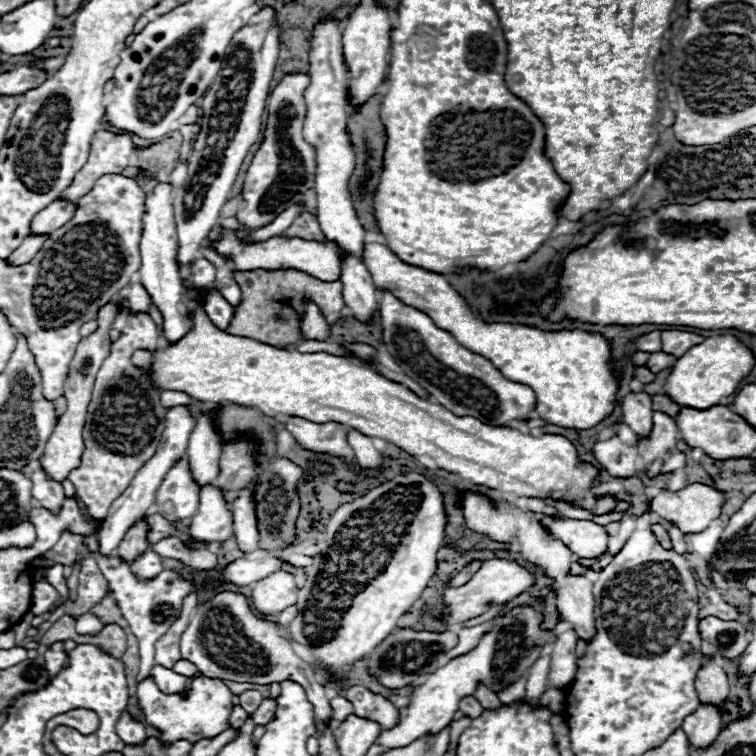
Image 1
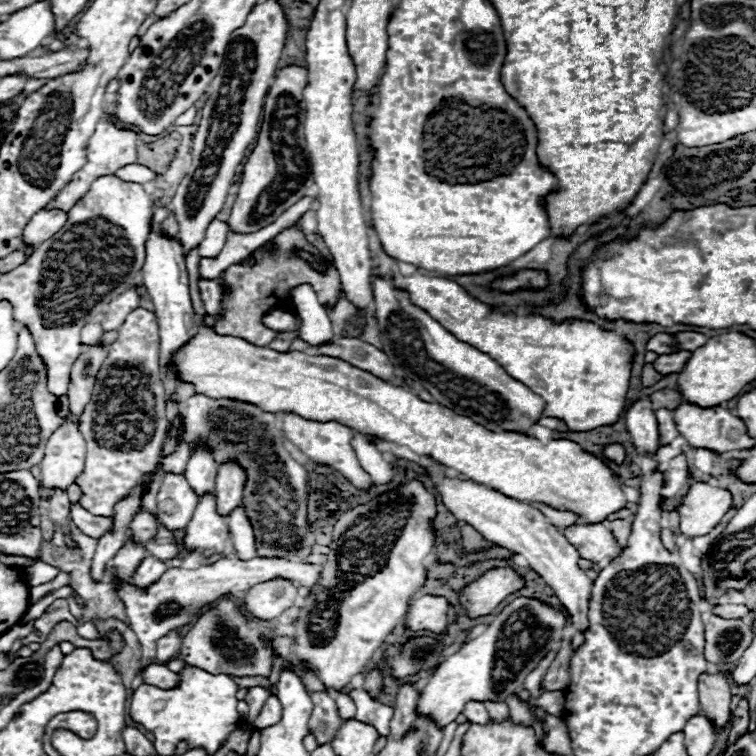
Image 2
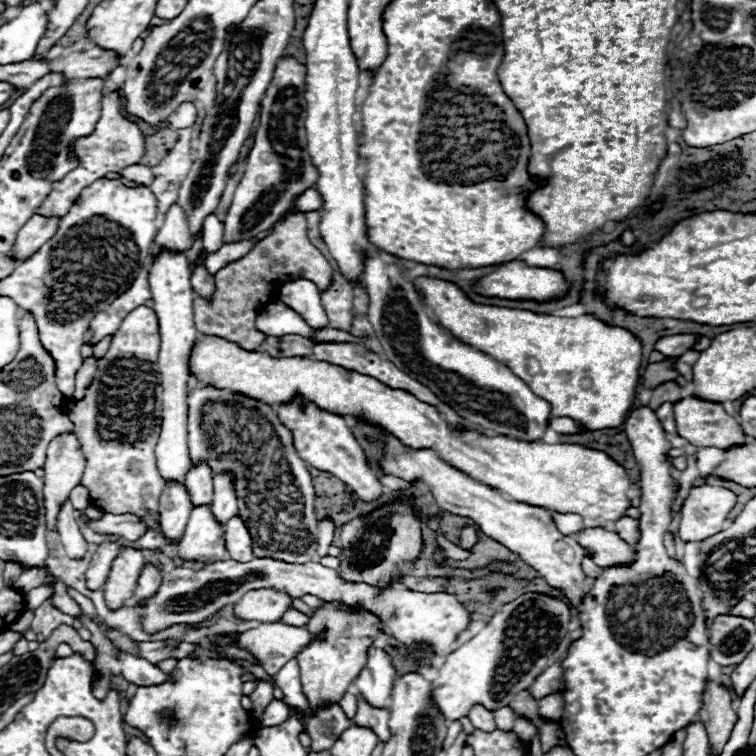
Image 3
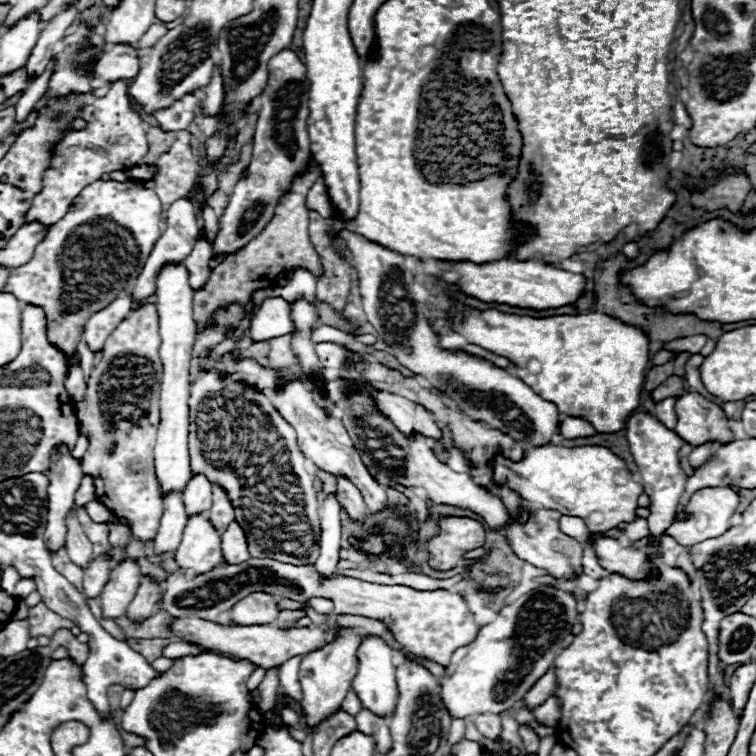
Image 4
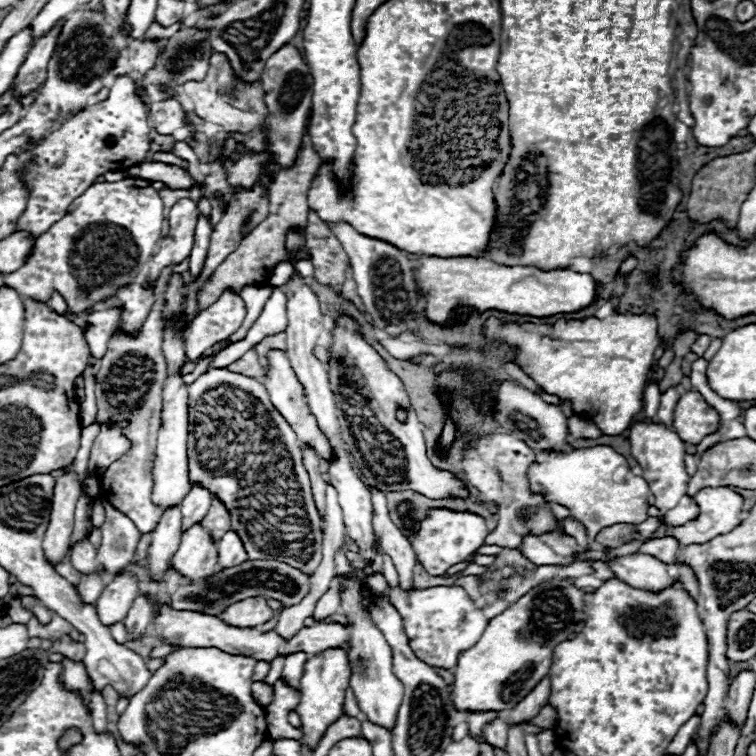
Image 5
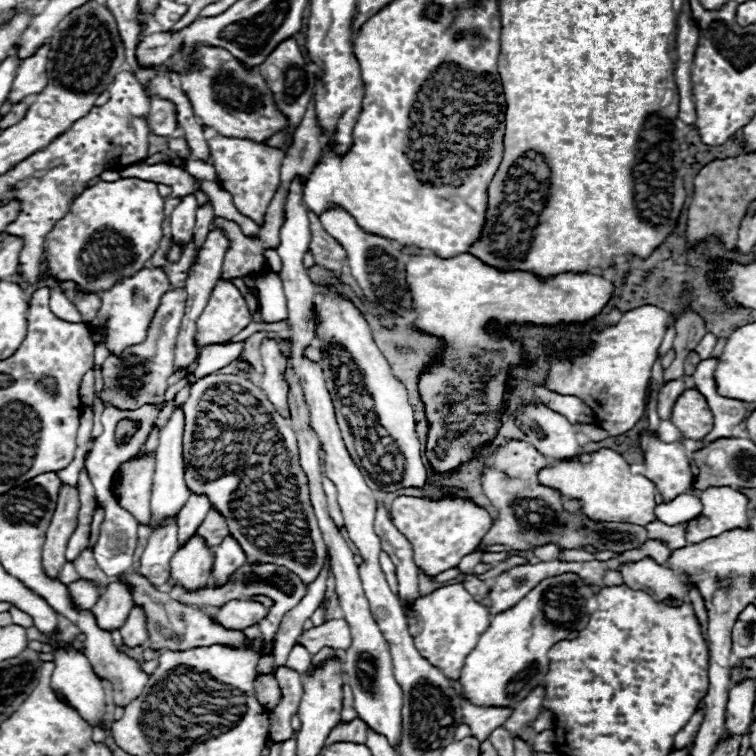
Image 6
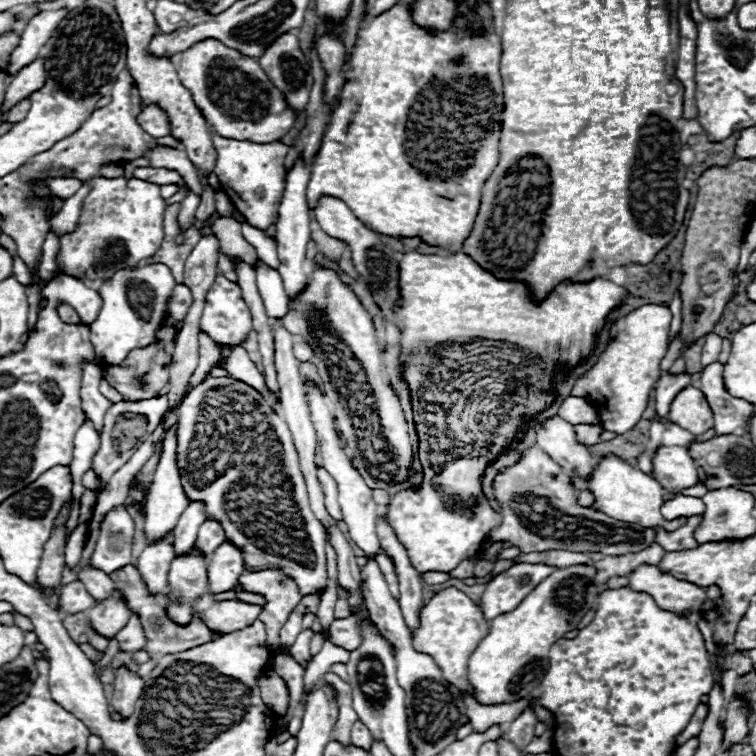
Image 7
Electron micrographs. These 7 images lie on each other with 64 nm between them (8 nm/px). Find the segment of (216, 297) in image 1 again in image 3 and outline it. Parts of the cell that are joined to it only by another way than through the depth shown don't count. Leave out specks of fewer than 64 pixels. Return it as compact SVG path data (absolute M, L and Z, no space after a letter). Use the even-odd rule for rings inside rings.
M200 254L200 258L198 258L198 268L196 268L194 274L192 274L192 288L194 288L194 292L196 292L198 296L204 296L206 300L210 300L210 298L214 296L214 292L216 292L216 286L214 286L214 278L208 276L206 268L202 266L202 260L204 260L206 256L208 256L208 254Z

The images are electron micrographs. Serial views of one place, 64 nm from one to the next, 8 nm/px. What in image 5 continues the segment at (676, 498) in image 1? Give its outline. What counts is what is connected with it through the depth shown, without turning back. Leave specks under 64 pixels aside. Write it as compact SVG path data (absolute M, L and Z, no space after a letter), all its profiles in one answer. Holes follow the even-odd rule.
M720 486L720 488L704 488L704 490L700 490L700 492L694 496L694 502L698 504L698 510L700 510L698 516L696 516L696 520L691 520L682 526L675 527L662 524L658 530L652 536L646 538L646 540L630 542L630 544L624 544L624 546L612 550L612 556L632 554L632 552L636 552L644 542L665 536L671 536L683 545L702 544L702 542L706 542L706 540L712 540L712 538L716 538L716 536L720 536L720 534L730 532L732 528L736 528L736 526L740 524L738 514L740 514L740 508L742 508L742 496L736 494L734 490L730 490L728 486Z

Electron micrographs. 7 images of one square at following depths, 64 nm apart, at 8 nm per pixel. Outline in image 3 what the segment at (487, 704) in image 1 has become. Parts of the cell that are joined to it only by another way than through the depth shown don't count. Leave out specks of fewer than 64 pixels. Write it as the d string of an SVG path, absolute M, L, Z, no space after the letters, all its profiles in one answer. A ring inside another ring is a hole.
M504 706L504 708L496 708L496 710L492 710L492 716L494 716L498 728L502 728L502 730L512 730L514 712L512 712L510 706Z

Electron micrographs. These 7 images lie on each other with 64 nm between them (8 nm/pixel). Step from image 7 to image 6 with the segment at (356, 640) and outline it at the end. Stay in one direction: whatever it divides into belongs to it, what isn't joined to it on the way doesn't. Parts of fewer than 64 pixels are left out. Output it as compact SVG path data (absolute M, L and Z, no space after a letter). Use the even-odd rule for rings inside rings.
M330 620L320 626L314 626L310 630L304 630L296 644L302 644L312 656L320 652L322 648L334 648L334 650L346 650L352 642L350 628L346 620Z

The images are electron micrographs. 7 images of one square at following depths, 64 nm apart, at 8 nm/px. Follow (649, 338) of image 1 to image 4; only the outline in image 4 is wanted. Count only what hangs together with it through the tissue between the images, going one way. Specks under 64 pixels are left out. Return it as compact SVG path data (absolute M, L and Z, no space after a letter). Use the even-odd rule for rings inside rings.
M704 334L676 338L676 340L668 342L668 344L664 344L664 350L674 352L674 354L680 354L680 352L690 352L690 354L696 354L696 352L700 352L700 348L704 346L706 338L708 338L708 336L704 336Z

